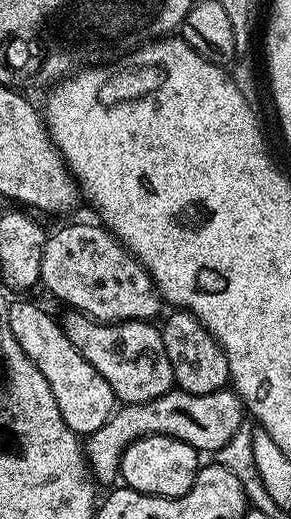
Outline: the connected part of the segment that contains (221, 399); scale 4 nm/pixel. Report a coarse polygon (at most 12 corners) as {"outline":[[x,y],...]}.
{"outline":[[172,390],[125,404],[86,437],[96,481],[111,486],[142,436],[172,436],[200,454],[238,434],[233,390]]}

